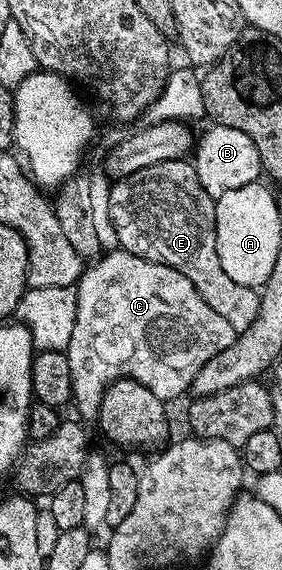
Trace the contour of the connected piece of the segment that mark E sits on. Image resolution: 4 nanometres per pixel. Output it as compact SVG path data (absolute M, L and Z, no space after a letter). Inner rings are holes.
M181 158L140 168L127 178L117 179L110 188L110 215L119 247L188 276L208 308L224 316L234 331L241 332L256 320L260 294L257 289L228 280L228 272L220 268L214 203L201 186L193 161Z

